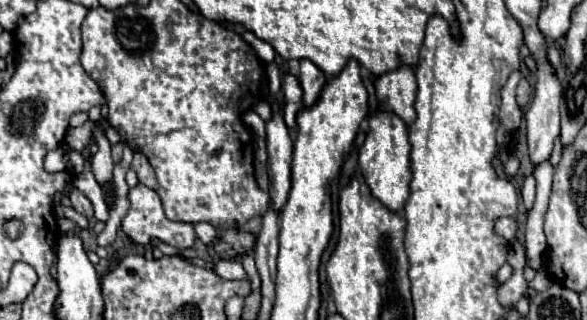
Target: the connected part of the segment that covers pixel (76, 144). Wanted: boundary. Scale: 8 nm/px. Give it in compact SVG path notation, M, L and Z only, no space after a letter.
M87 121L85 125L81 125L81 127L77 127L77 129L69 129L69 131L67 131L65 139L67 139L67 143L69 143L69 147L71 147L73 151L83 151L83 149L85 149L85 145L87 145L87 143L89 143L89 139L91 139L93 125L95 125L95 123Z

